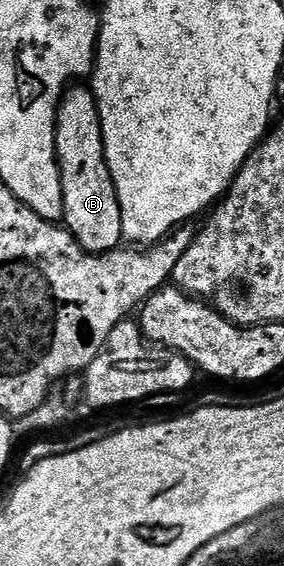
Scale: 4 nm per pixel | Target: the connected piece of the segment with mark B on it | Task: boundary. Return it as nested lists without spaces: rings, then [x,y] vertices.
[[[74,86],[58,103],[54,149],[62,179],[62,214],[65,227],[86,252],[101,254],[115,251],[123,243],[120,202],[108,170],[102,137],[102,119],[93,91]]]

